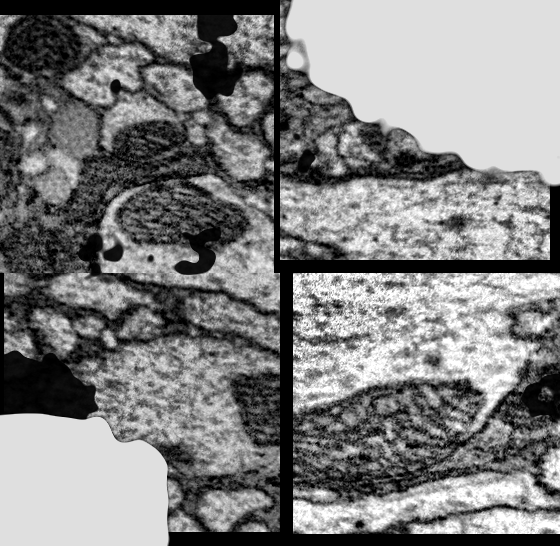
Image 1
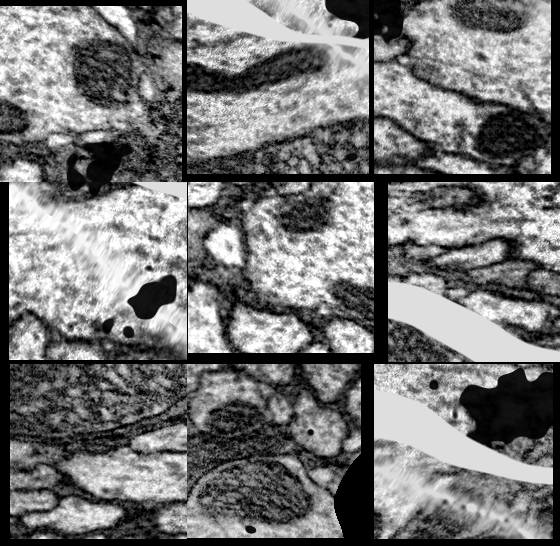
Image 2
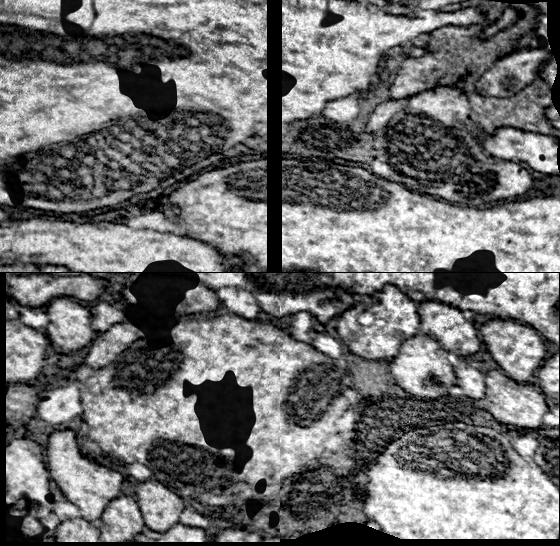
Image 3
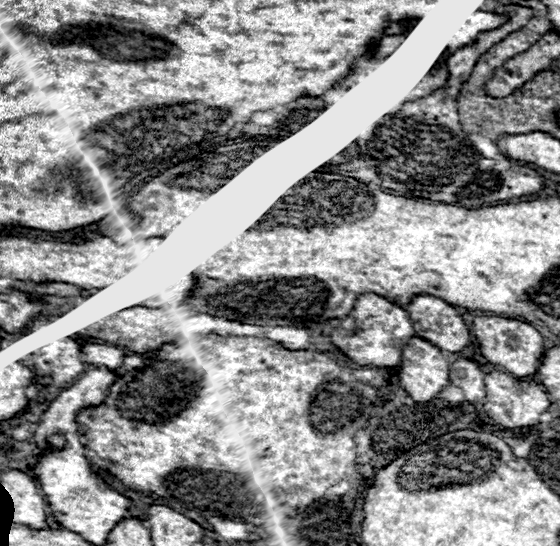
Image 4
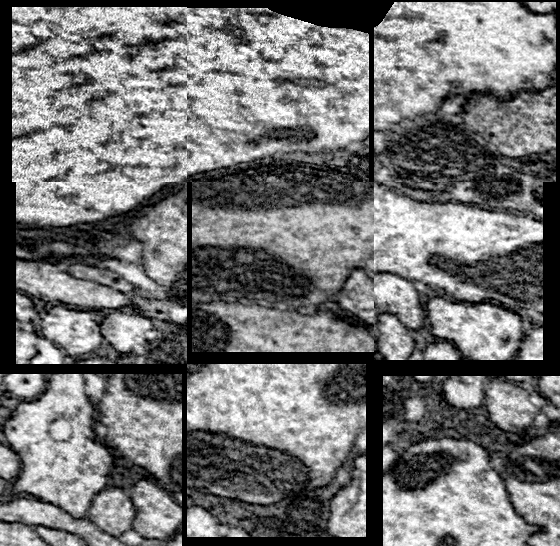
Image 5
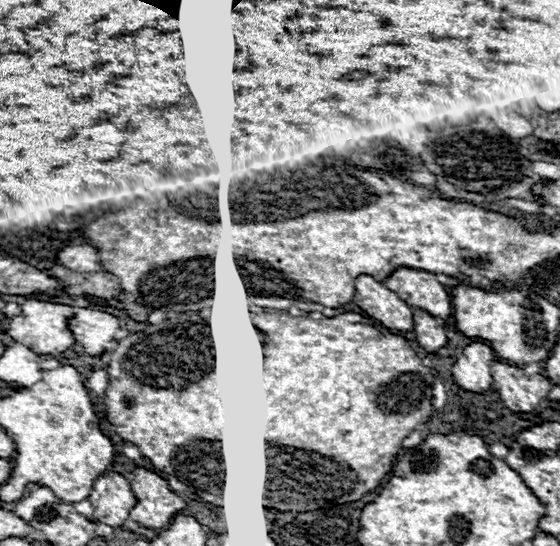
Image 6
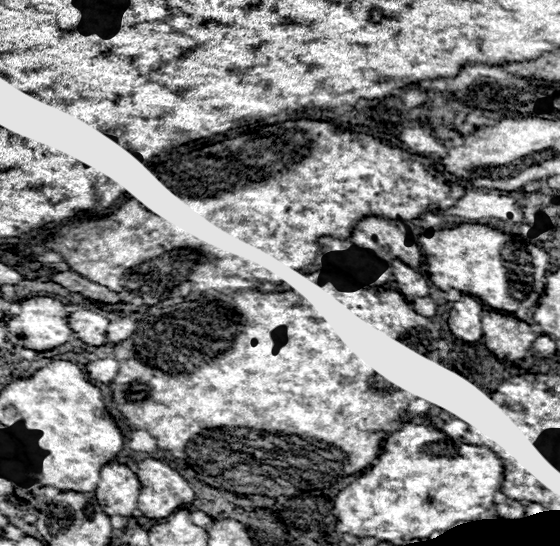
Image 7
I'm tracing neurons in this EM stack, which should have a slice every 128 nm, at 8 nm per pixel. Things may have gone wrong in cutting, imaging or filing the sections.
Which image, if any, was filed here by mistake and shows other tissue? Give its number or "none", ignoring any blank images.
none

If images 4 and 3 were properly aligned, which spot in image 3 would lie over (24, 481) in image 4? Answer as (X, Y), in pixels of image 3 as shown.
(28, 445)

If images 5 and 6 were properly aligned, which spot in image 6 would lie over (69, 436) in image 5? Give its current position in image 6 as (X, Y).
(65, 425)

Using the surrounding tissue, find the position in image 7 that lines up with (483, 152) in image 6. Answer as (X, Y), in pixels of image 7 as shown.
(448, 103)

